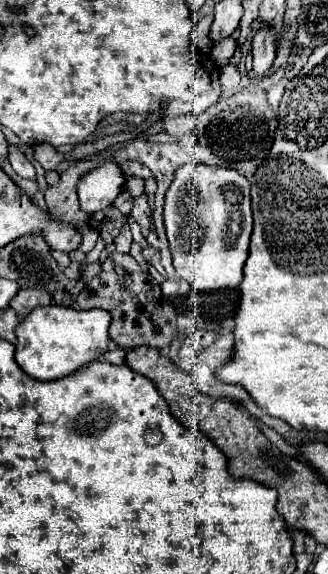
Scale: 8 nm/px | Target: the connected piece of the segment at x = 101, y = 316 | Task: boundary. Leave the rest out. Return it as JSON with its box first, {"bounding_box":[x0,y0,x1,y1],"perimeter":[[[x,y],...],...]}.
{"bounding_box":[16,305,110,381],"perimeter":[[[48,305],[36,307],[18,327],[16,327],[16,363],[24,373],[40,381],[52,381],[66,377],[86,363],[100,359],[108,349],[110,335],[110,315],[100,309],[80,311],[72,307]]]}

